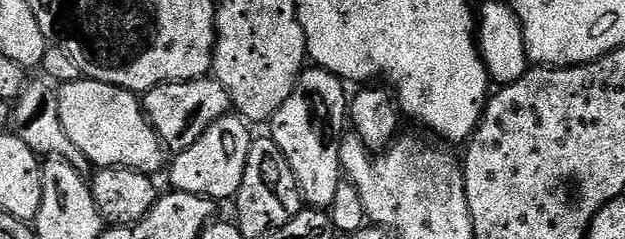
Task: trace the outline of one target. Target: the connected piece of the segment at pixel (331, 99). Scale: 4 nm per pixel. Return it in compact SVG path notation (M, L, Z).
M310 66L301 72L291 97L283 101L271 120L271 137L275 145L283 149L283 157L287 157L291 173L295 173L304 202L313 209L332 207L335 192L343 182L341 140L347 134L351 102L350 96L345 96L345 87L346 84L329 71Z

